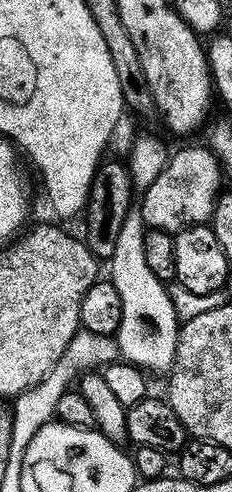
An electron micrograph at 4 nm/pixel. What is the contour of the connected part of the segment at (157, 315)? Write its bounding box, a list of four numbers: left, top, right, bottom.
[108,210,180,376]

